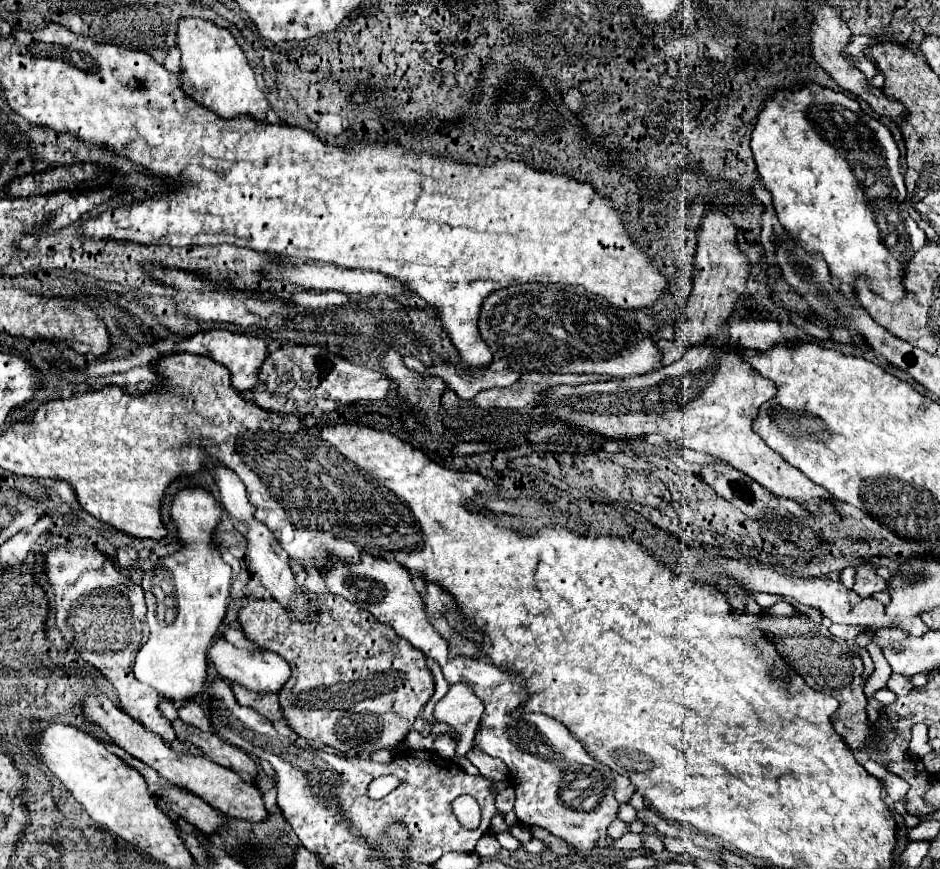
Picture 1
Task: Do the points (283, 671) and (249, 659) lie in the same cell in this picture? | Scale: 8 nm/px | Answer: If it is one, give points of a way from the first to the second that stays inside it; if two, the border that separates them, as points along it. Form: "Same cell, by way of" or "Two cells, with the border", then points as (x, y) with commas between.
Same cell, by way of (278, 671)

